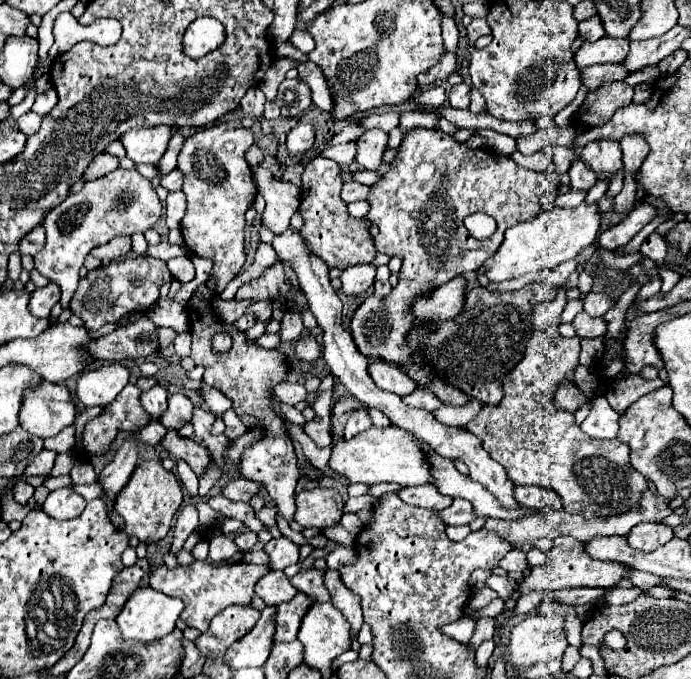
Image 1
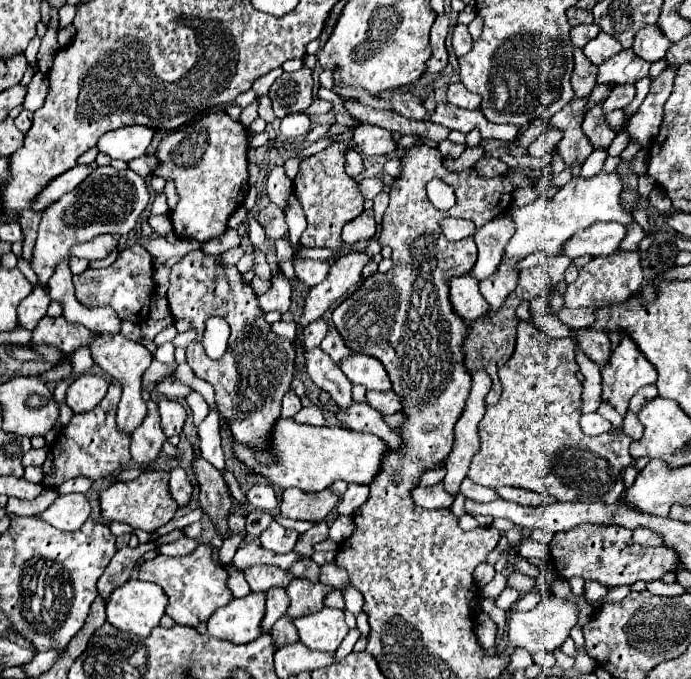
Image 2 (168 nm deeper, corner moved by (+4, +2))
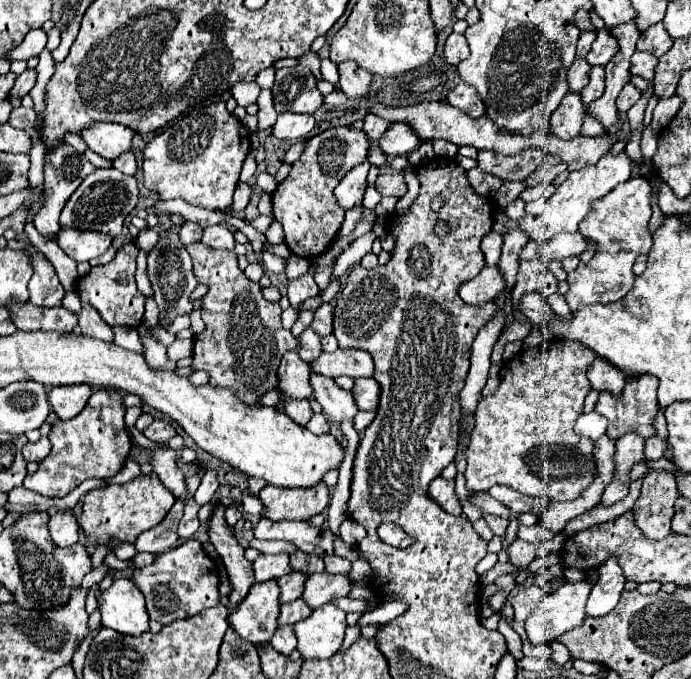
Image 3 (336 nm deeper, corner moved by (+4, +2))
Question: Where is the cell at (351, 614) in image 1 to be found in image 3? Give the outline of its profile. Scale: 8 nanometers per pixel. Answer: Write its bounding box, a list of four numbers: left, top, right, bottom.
[324,556,352,576]

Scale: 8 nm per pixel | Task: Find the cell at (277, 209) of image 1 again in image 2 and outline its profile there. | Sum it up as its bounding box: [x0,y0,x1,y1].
[258,204,288,240]

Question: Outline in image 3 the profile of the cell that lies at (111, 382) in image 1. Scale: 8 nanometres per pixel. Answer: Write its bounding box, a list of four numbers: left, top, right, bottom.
[48,384,92,420]

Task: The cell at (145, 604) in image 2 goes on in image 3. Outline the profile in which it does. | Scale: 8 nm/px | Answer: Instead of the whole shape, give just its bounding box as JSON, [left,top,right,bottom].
[100,578,150,636]

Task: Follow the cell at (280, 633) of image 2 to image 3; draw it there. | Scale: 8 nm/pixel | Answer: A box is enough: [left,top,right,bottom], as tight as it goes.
[278,598,312,626]

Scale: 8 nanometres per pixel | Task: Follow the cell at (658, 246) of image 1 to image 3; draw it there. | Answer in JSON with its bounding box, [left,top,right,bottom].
[518,152,632,244]

